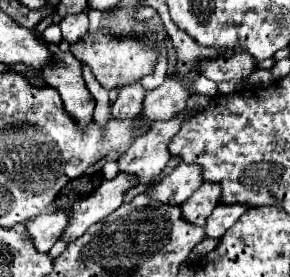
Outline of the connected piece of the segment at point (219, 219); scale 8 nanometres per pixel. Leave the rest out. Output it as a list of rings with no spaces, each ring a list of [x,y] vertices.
[[[218,206],[206,220],[206,238],[220,238],[244,214],[244,206]]]

